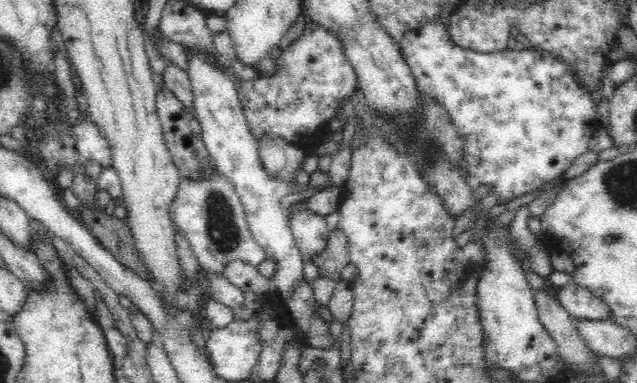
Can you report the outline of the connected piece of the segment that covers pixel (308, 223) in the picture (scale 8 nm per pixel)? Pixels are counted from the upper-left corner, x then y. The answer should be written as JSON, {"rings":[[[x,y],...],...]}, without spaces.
{"rings":[[[299,210],[287,216],[295,244],[304,260],[312,255],[320,255],[328,245],[328,227],[326,219],[308,210]]]}

